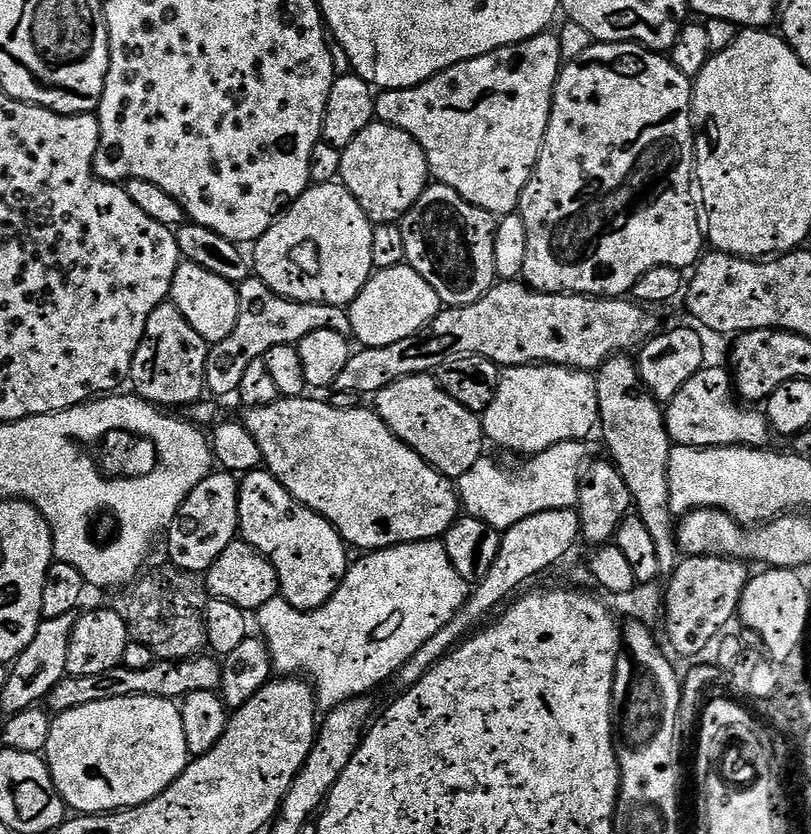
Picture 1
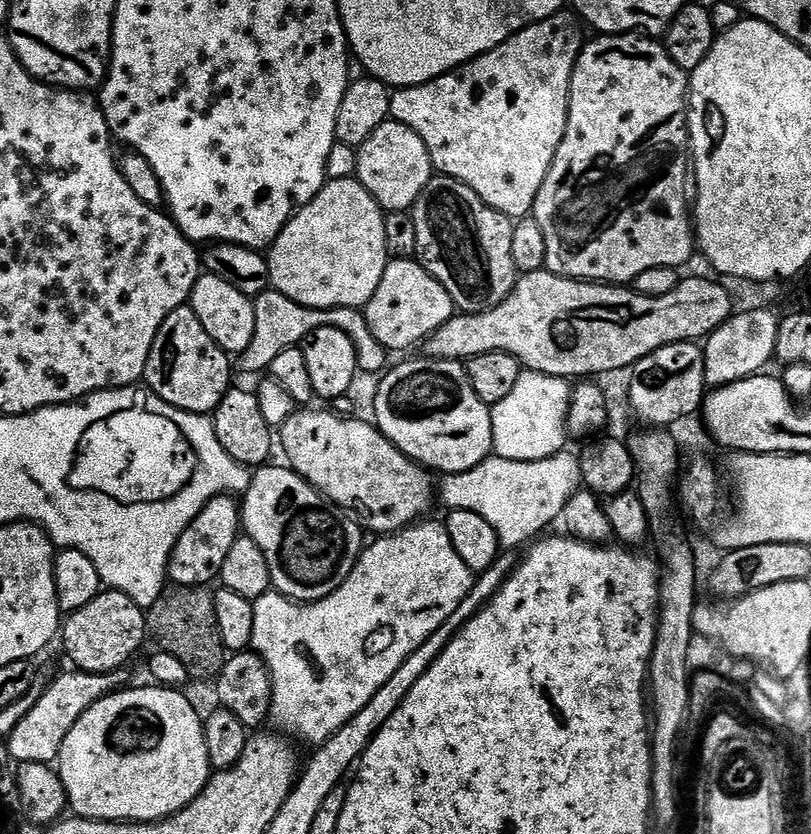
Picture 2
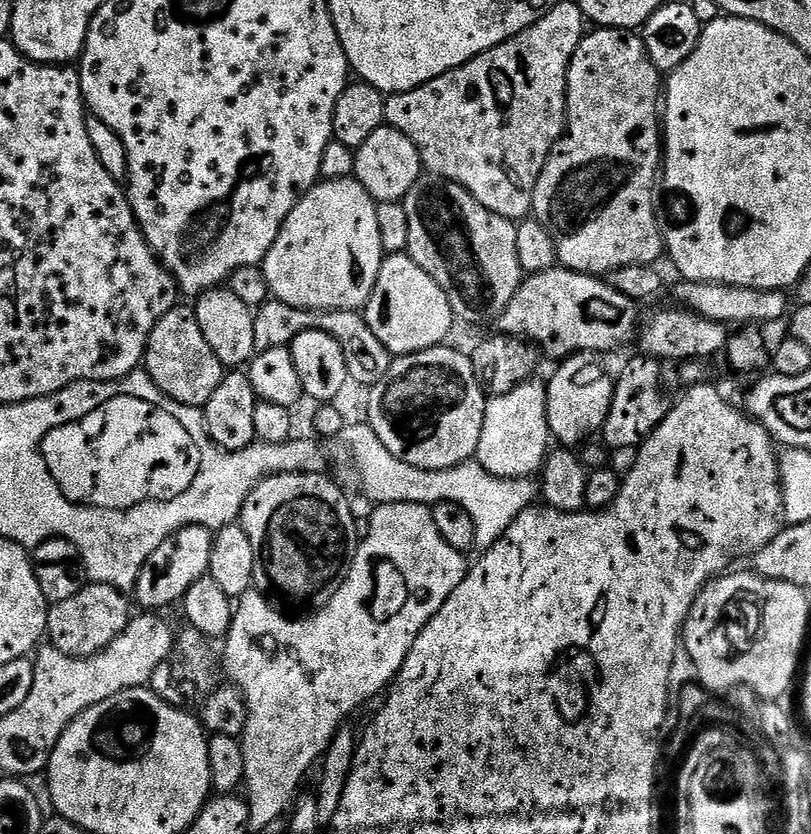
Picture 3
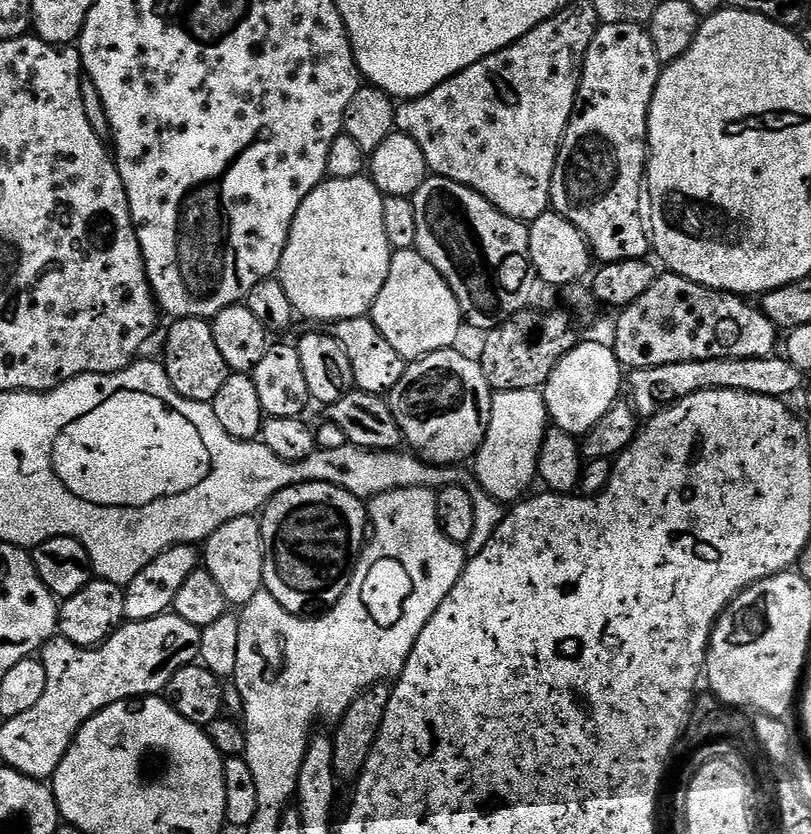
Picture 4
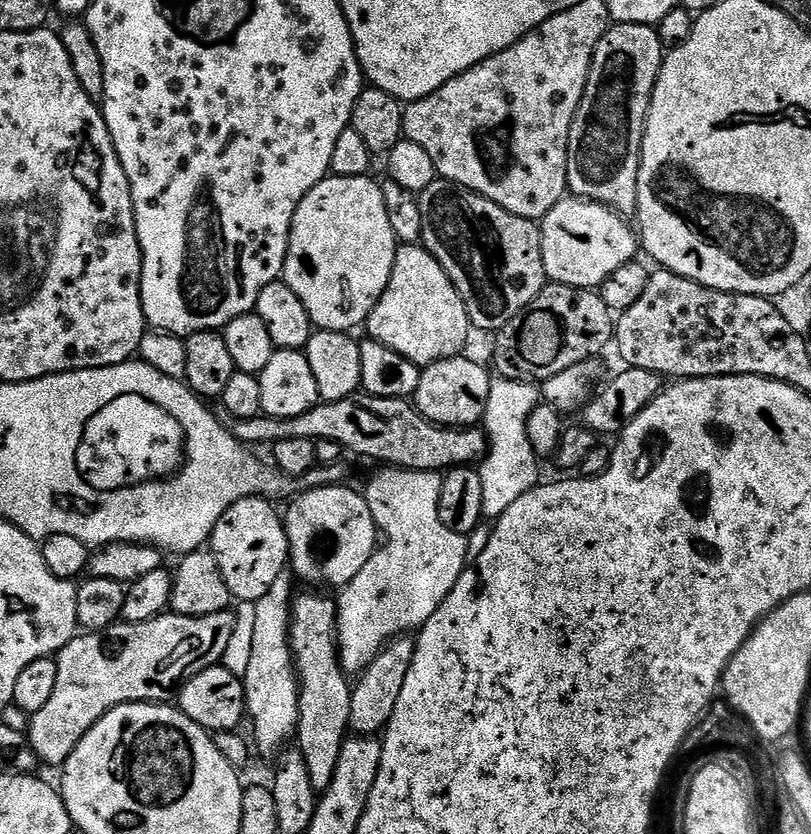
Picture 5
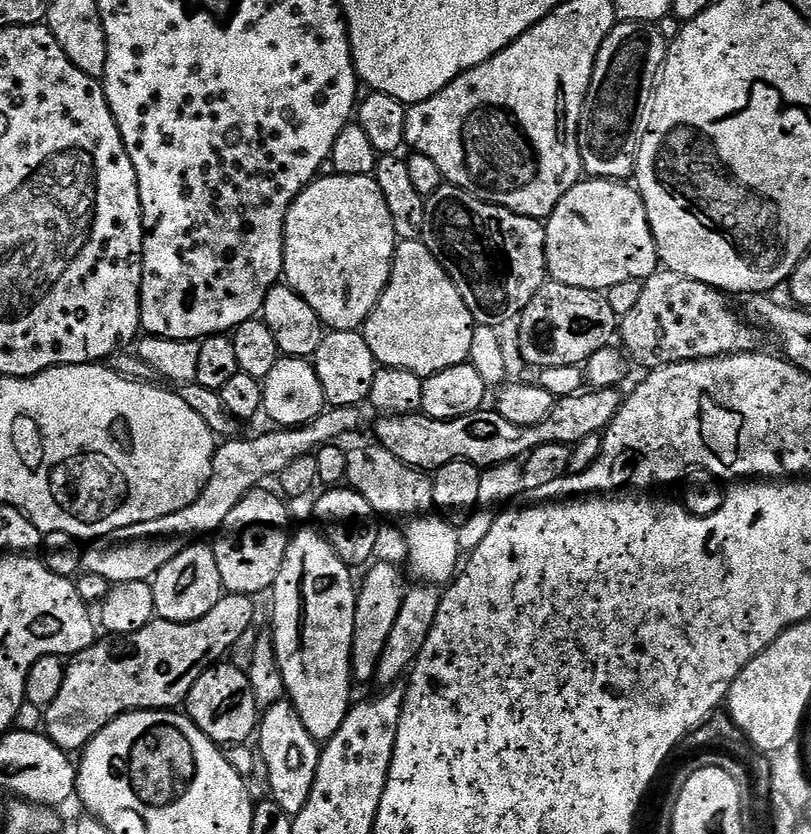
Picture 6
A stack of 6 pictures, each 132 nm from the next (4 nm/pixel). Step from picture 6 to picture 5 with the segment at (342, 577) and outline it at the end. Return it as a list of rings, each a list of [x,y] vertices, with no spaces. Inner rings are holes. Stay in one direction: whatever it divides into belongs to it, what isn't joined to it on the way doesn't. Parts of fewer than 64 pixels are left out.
[[[308,590],[305,596],[297,595],[293,599],[288,642],[300,681],[300,717],[294,740],[302,758],[306,758],[306,770],[310,770],[314,790],[323,794],[334,778],[338,754],[342,754],[344,741],[350,732],[352,684],[340,666],[340,649],[336,643],[337,601],[316,592],[319,591]]]

